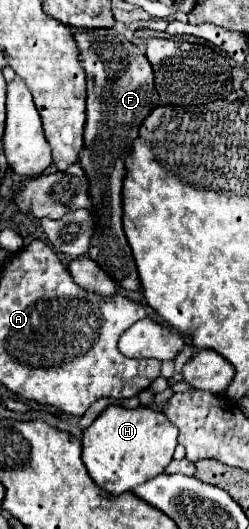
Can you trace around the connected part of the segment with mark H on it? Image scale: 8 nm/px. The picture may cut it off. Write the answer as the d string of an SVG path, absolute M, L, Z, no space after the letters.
M108 406L86 430L82 436L82 460L88 468L88 474L92 476L92 480L104 488L106 492L118 496L122 492L130 492L132 488L136 488L138 484L158 476L164 472L164 468L170 464L174 448L176 448L176 436L178 436L178 428L162 414L156 412L152 408L146 406L138 406L138 408L124 408L124 406Z

